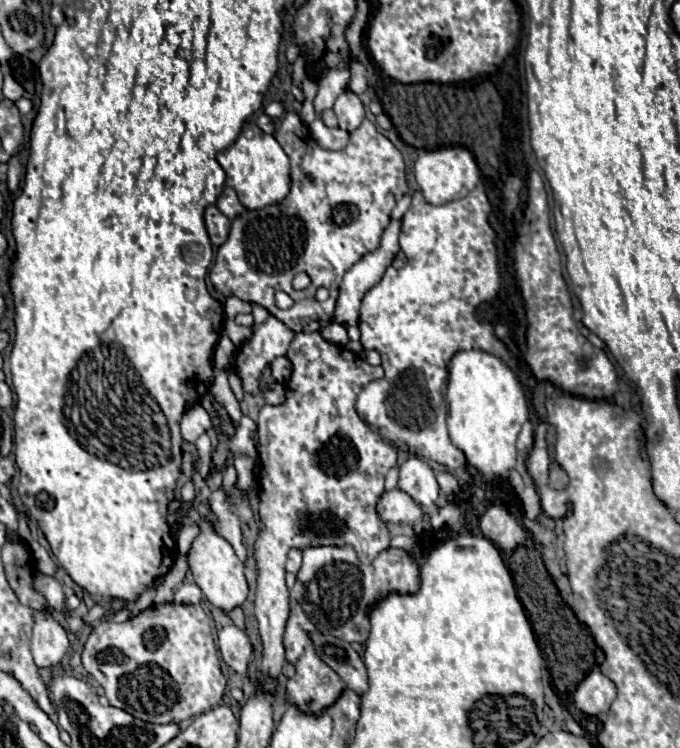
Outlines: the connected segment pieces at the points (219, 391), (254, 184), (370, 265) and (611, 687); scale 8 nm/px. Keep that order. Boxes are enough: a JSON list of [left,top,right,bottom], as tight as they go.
[[209,369,243,424],[217,124,289,210],[335,220,401,326],[573,668,617,716]]

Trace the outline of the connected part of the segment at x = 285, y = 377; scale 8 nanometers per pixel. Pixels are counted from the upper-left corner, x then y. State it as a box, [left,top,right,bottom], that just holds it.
[271,358,291,384]

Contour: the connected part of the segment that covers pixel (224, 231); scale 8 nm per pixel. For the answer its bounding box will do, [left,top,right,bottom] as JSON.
[203,206,231,246]

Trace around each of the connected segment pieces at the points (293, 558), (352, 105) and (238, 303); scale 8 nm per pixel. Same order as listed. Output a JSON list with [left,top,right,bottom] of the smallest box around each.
[[287,548,301,574],[333,92,365,132],[223,296,253,316]]

